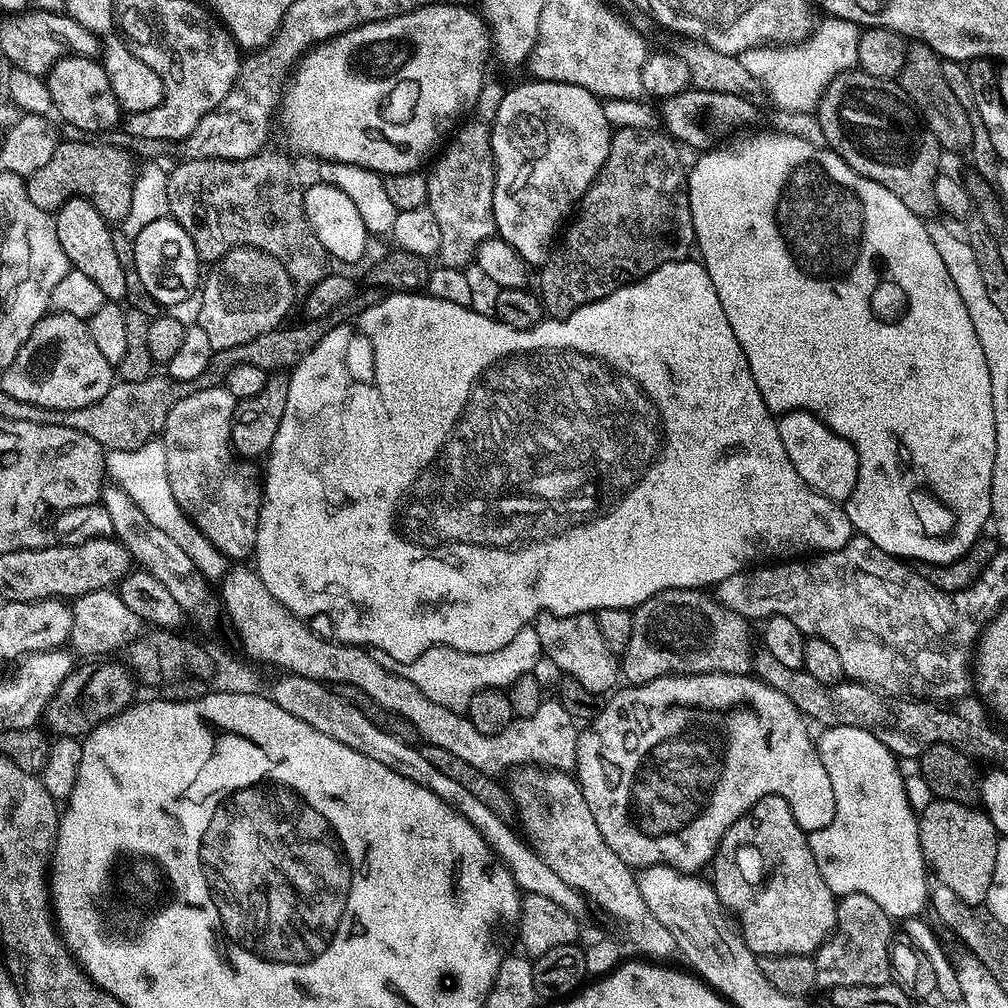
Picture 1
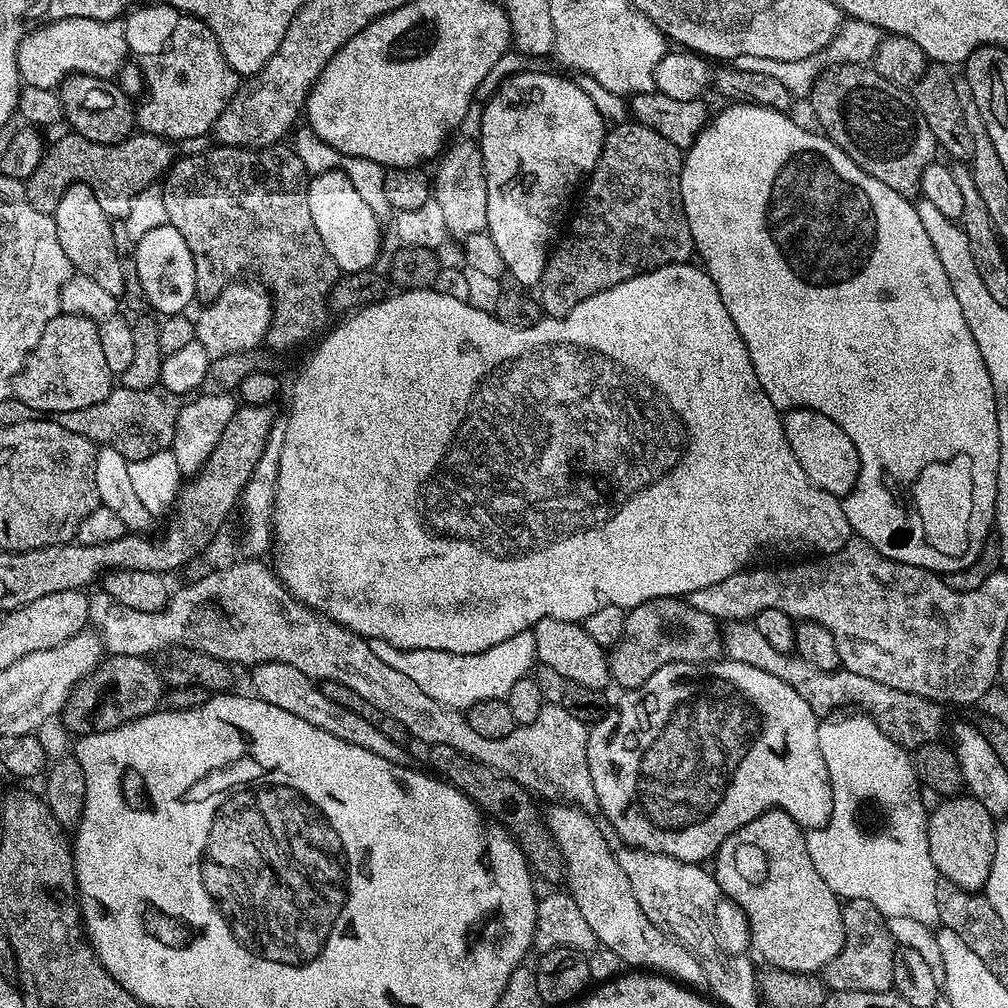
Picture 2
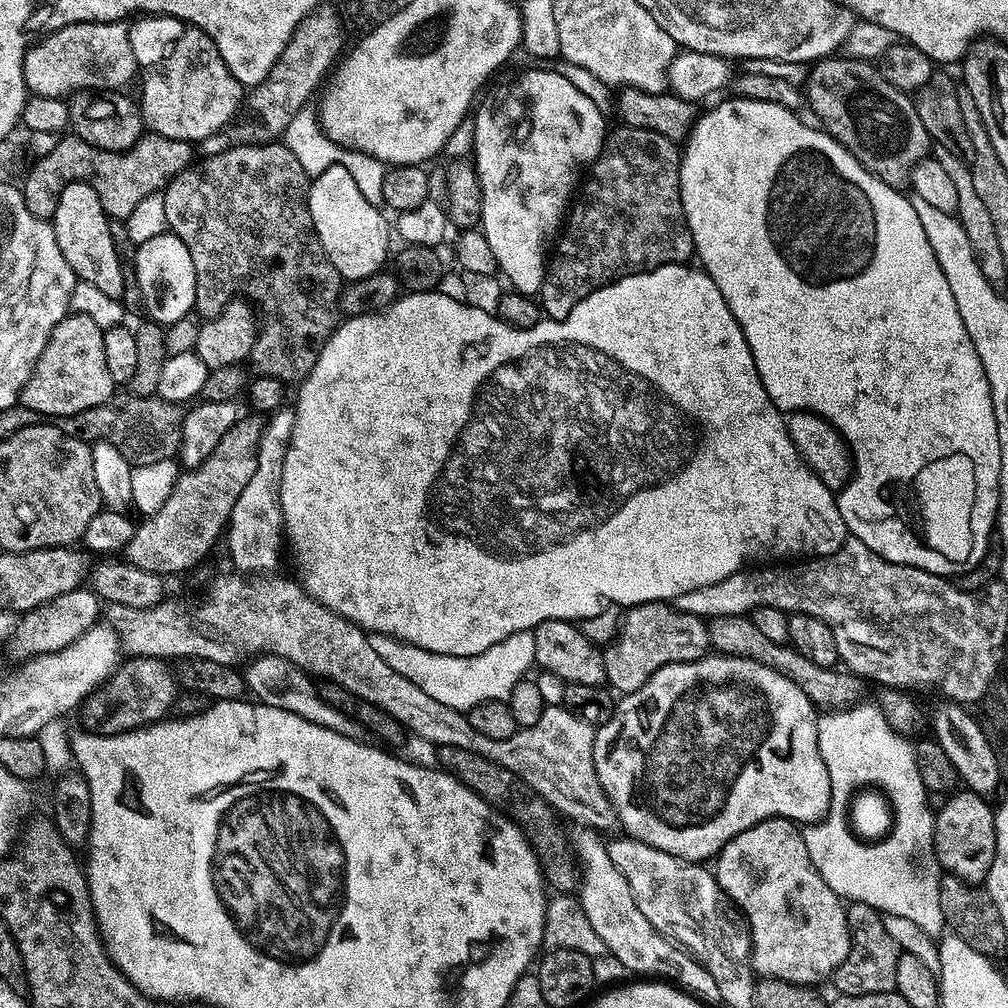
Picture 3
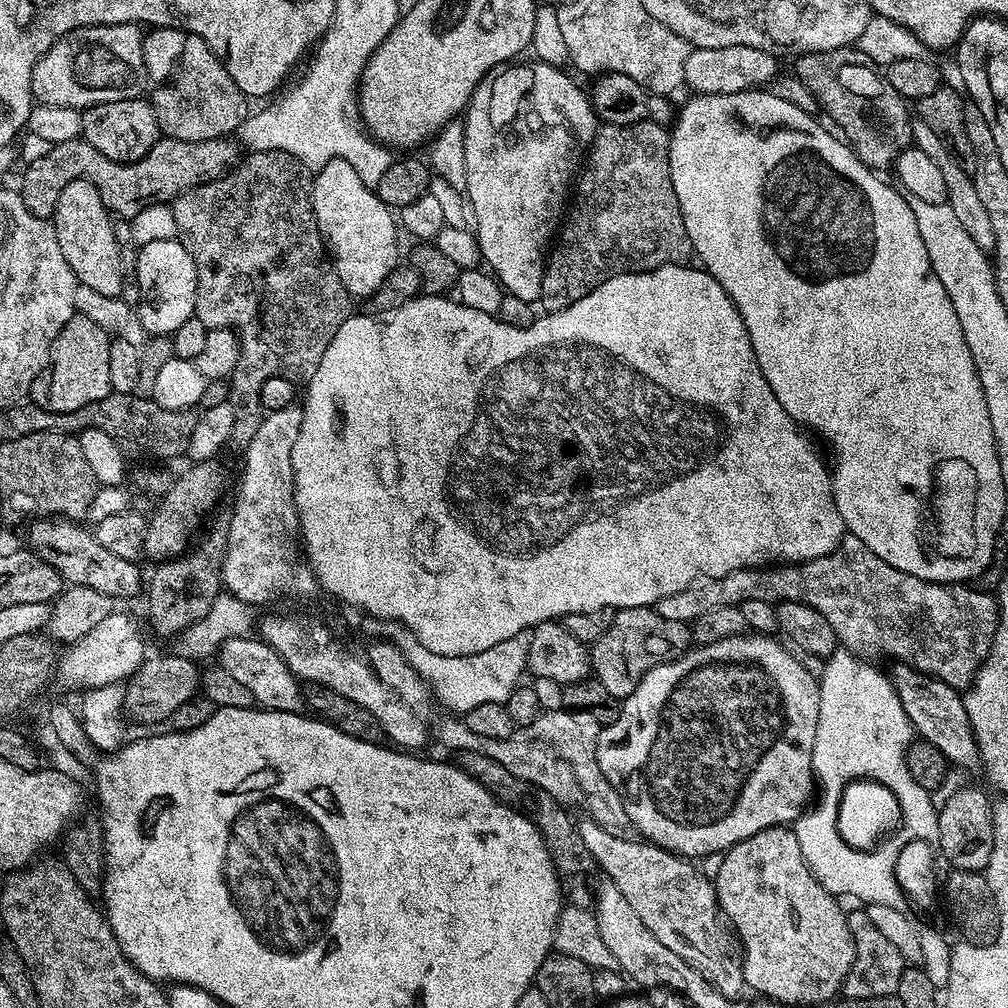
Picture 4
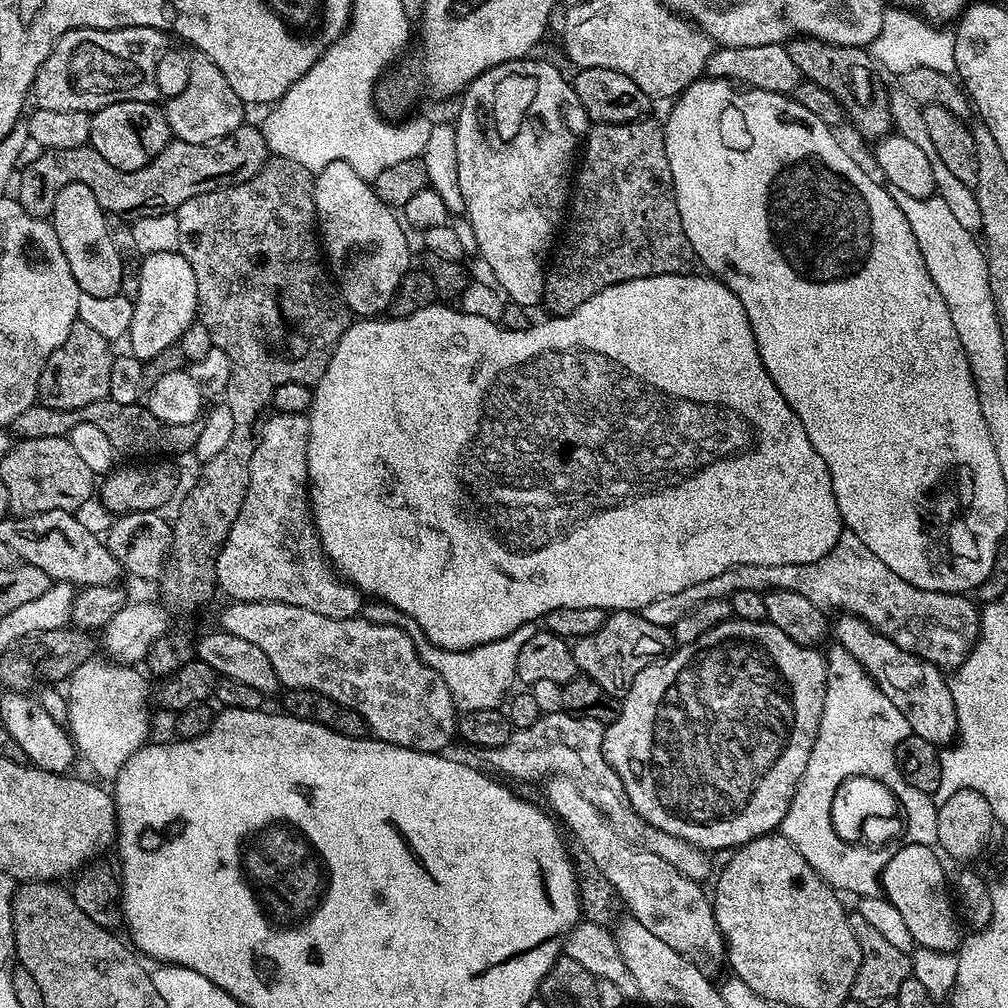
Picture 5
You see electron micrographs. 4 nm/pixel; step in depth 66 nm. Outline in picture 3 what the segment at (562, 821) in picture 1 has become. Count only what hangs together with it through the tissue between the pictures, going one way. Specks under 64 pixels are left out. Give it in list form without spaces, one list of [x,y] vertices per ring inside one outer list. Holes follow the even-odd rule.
[[[584,830],[581,833],[580,840],[578,836],[578,860],[582,865],[582,881],[578,899],[598,938],[602,938],[605,953],[618,958],[618,962],[622,962],[630,974],[640,978],[663,978],[683,988],[705,1006],[719,1005],[718,982],[714,982],[714,978],[710,978],[703,966],[683,948],[665,940],[661,932],[646,922],[642,910],[638,910],[638,902],[634,902],[634,894],[630,894],[626,878],[614,866],[614,862],[610,862],[607,845],[595,831]]]

